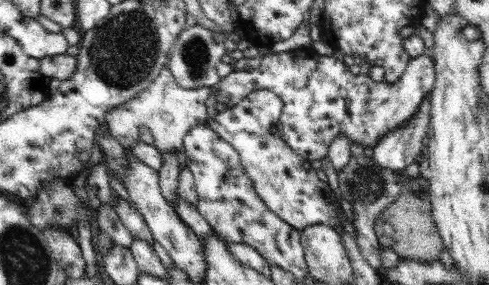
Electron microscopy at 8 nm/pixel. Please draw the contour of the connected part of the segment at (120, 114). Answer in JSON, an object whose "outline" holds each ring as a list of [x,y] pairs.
{"outline":[[[168,62],[162,65],[160,72],[150,84],[132,95],[126,102],[118,103],[118,106],[110,108],[104,114],[104,126],[110,134],[125,148],[140,142],[140,128],[146,126],[155,139],[155,147],[162,154],[164,151],[178,149],[183,145],[185,134],[194,126],[204,125],[208,119],[206,100],[210,87],[182,88],[178,85]]]}

